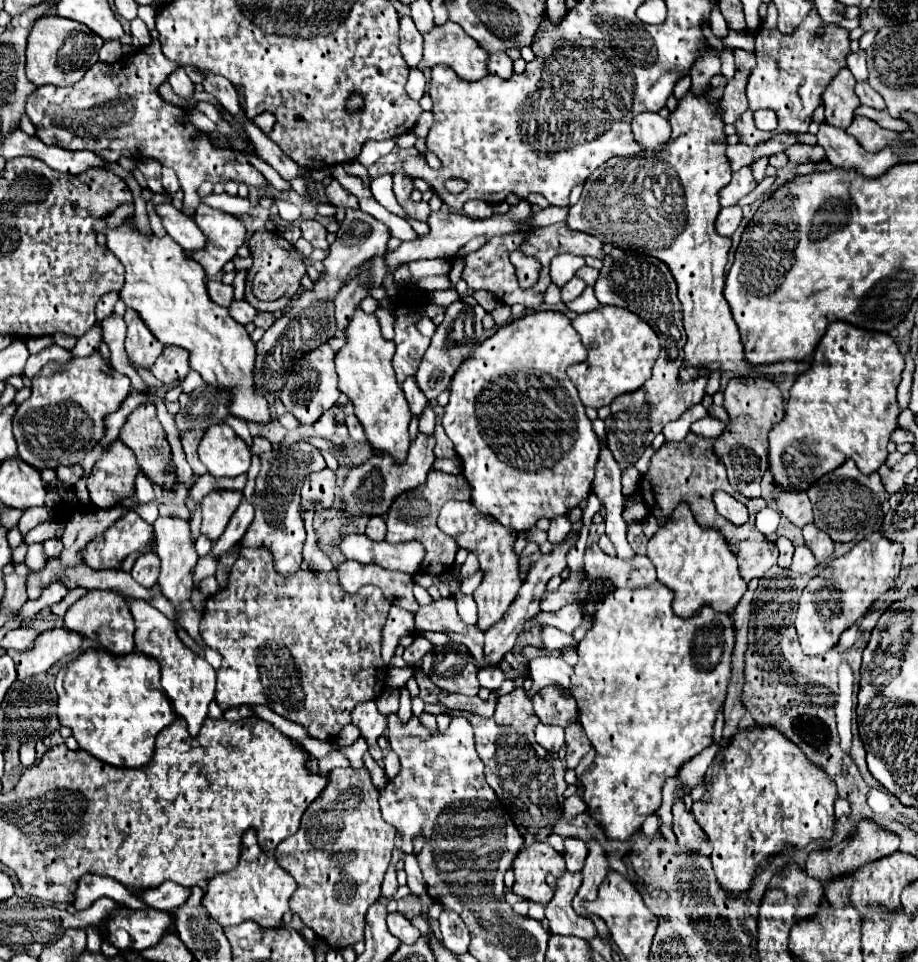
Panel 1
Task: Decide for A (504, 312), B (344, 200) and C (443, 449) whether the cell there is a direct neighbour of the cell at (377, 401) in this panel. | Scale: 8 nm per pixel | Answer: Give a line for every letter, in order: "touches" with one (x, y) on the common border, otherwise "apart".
A: apart
B: apart
C: apart

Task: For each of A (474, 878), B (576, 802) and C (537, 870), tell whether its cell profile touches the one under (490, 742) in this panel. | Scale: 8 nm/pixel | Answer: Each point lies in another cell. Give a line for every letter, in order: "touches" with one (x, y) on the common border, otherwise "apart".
A: touches (487, 782)
B: touches (562, 808)
C: touches (533, 842)

